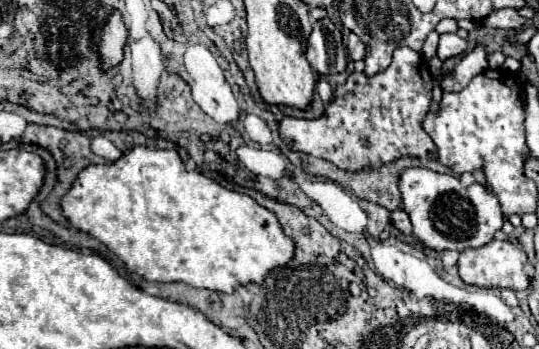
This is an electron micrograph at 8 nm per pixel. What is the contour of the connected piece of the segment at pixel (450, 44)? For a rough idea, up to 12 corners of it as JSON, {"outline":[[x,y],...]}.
{"outline":[[457,33],[439,39],[437,55],[441,61],[465,53],[467,41]]}

